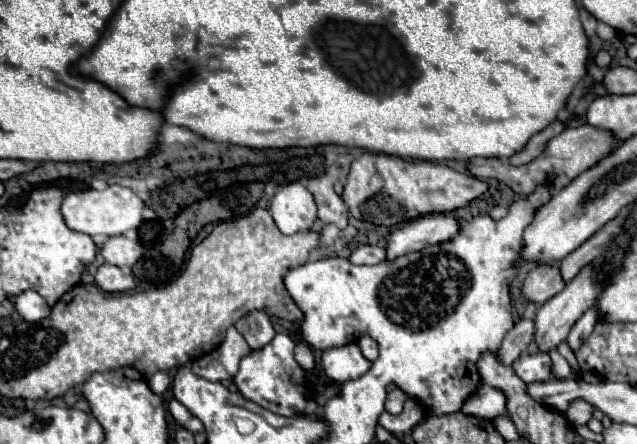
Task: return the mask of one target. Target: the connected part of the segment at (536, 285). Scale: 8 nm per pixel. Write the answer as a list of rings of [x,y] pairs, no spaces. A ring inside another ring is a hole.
[[[557,262],[539,264],[527,274],[523,282],[523,296],[529,302],[543,304],[549,298],[553,298],[557,292],[561,292],[563,288],[565,288],[565,280],[561,276],[559,264]]]

